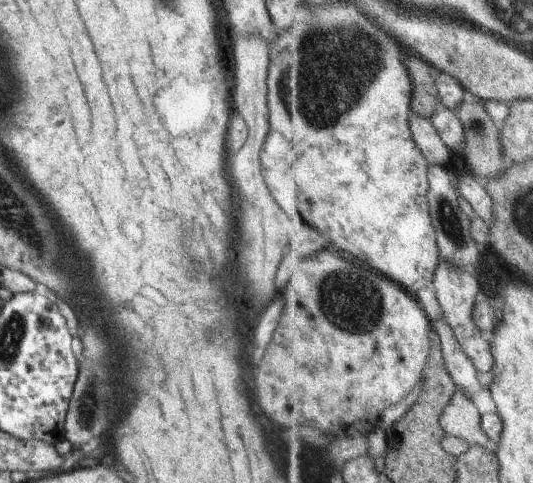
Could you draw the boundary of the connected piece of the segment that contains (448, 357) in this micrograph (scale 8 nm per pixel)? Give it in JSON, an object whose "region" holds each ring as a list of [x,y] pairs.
{"region":[[[442,311],[438,320],[434,323],[435,331],[441,336],[442,352],[444,360],[457,389],[461,388],[473,397],[483,387],[477,380],[475,364],[465,353],[462,343],[457,339],[451,324],[447,321]]]}

